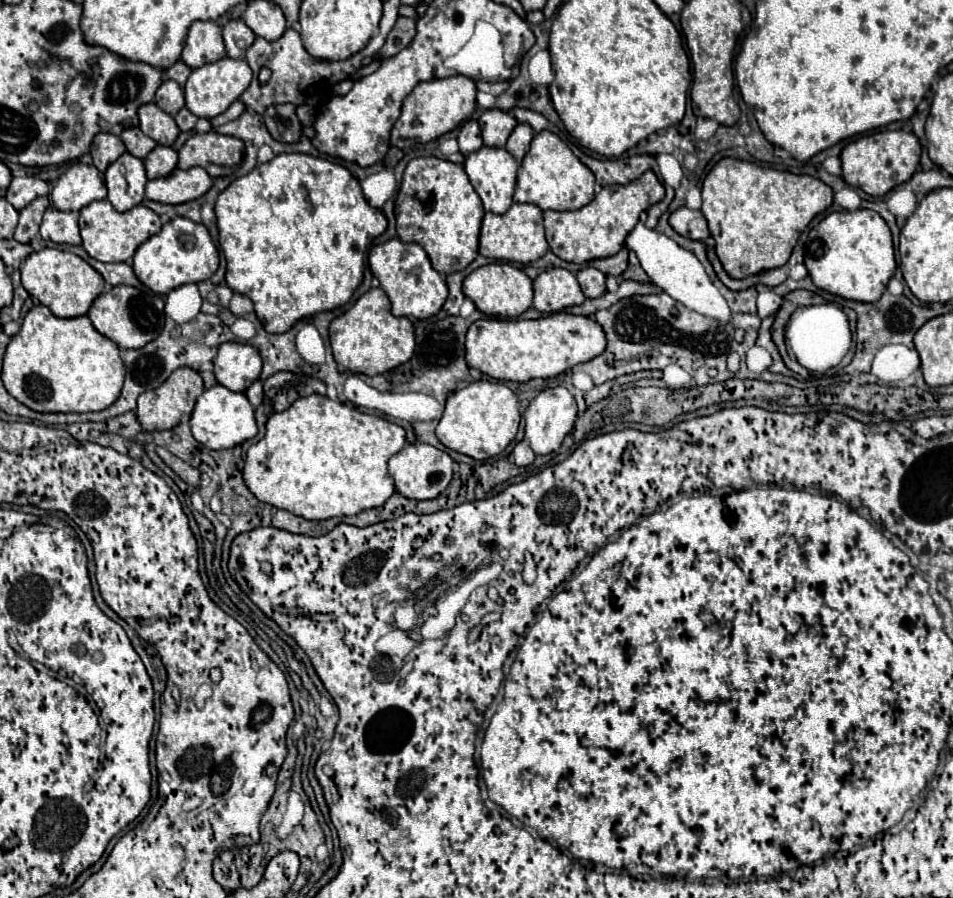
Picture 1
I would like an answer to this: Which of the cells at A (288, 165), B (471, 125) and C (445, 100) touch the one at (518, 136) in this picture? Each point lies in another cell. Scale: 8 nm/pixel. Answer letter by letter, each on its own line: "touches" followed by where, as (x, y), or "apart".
A: apart
B: apart
C: apart

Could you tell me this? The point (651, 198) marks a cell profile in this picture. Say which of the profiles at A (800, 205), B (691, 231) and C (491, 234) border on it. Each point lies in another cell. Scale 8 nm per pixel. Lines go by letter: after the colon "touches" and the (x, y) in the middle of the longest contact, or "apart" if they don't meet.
A: apart
B: apart
C: touches (544, 232)

